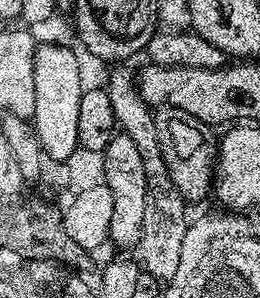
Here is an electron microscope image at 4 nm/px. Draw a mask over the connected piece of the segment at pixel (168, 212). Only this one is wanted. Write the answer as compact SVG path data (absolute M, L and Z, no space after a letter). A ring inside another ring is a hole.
M114 68L110 74L110 83L104 89L112 100L112 112L116 112L117 129L136 144L140 152L140 160L144 160L144 176L146 177L146 199L144 200L144 220L140 224L140 236L136 243L137 261L145 273L159 280L168 280L176 272L176 264L180 264L180 244L184 244L184 232L188 225L186 210L188 204L174 190L172 180L168 176L168 168L160 156L160 142L156 140L156 124L154 110L138 94L136 78L133 73Z

